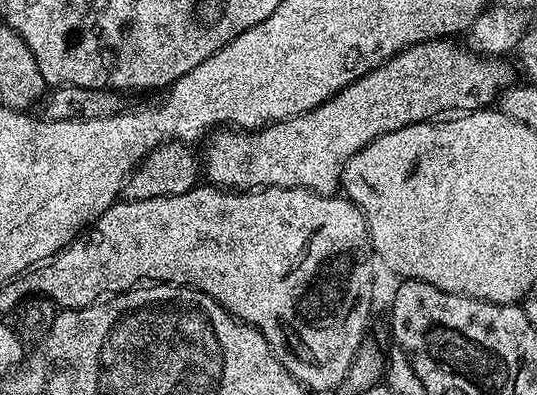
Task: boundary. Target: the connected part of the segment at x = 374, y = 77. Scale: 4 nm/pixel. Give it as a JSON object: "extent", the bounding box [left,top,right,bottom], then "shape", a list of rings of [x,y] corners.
{"extent":[201,38,512,195],"shape":[[[450,38],[429,39],[425,43],[414,43],[412,47],[407,47],[403,51],[397,52],[389,61],[385,61],[377,69],[365,73],[359,79],[353,81],[345,89],[337,92],[329,101],[317,105],[317,109],[308,111],[306,115],[297,115],[292,119],[286,119],[280,123],[268,123],[266,127],[261,127],[257,131],[246,132],[242,129],[219,129],[206,140],[203,155],[201,151],[201,171],[208,184],[220,189],[230,189],[233,191],[254,191],[260,187],[304,187],[306,191],[316,191],[318,195],[335,195],[340,190],[343,182],[343,170],[350,159],[354,157],[365,145],[372,143],[377,137],[385,133],[393,133],[402,127],[408,127],[414,123],[425,123],[438,120],[448,113],[470,113],[490,108],[498,100],[501,92],[512,82],[511,67],[507,63],[502,63],[499,57],[484,57],[466,46],[460,45]]]}

